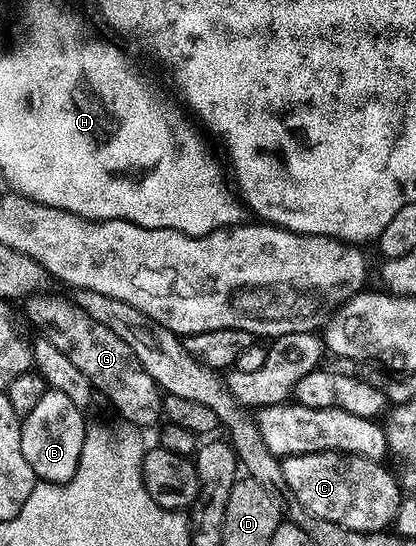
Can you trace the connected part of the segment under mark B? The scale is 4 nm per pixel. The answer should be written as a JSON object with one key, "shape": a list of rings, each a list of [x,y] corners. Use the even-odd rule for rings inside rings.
{"shape":[[[48,389],[45,392],[45,396],[41,396],[41,400],[33,407],[33,412],[29,412],[26,418],[21,422],[21,452],[25,452],[25,460],[29,460],[29,468],[33,468],[36,479],[41,482],[58,482],[60,484],[67,482],[74,476],[79,467],[79,461],[81,460],[81,448],[85,444],[85,432],[88,428],[88,423],[83,422],[85,417],[84,411],[77,408],[77,404],[73,404],[73,400],[69,400],[69,396],[65,396],[65,392],[57,392],[53,389]]]}

